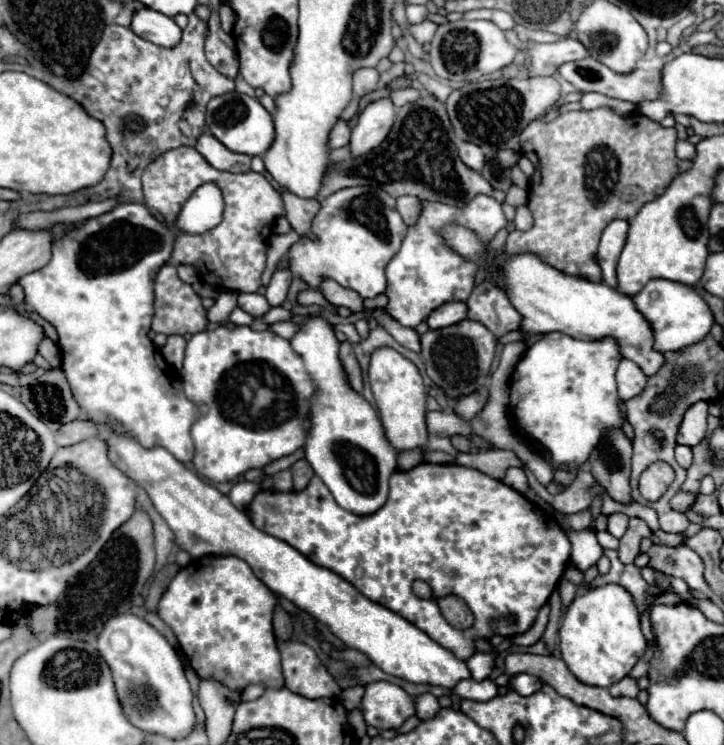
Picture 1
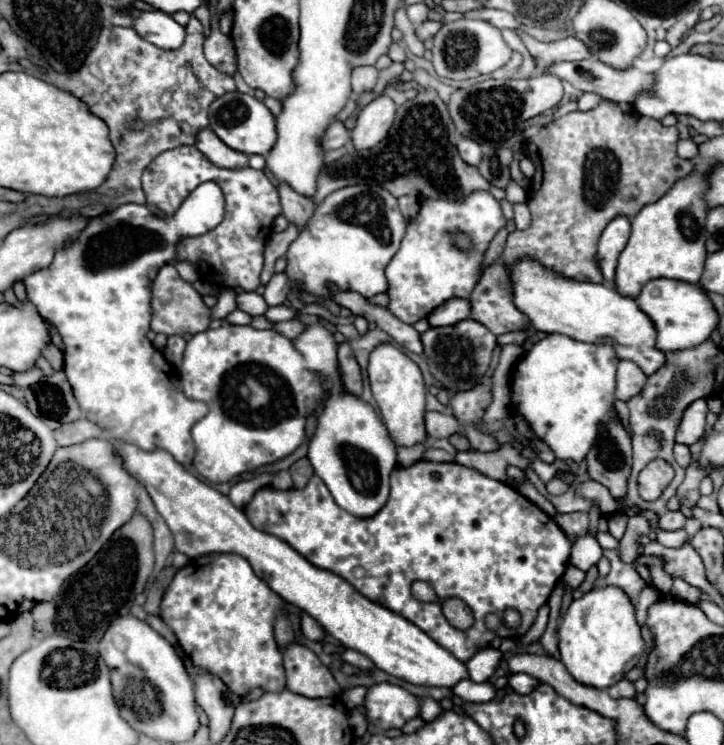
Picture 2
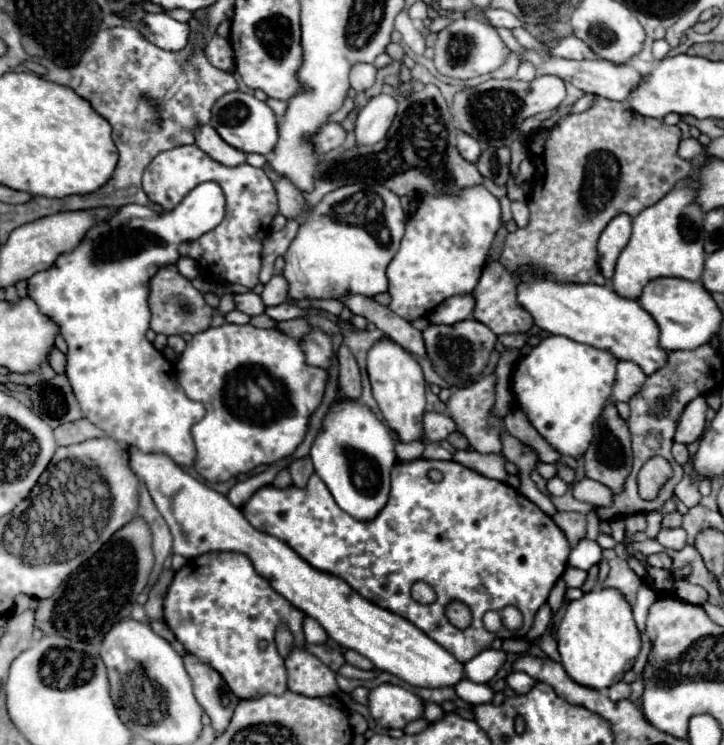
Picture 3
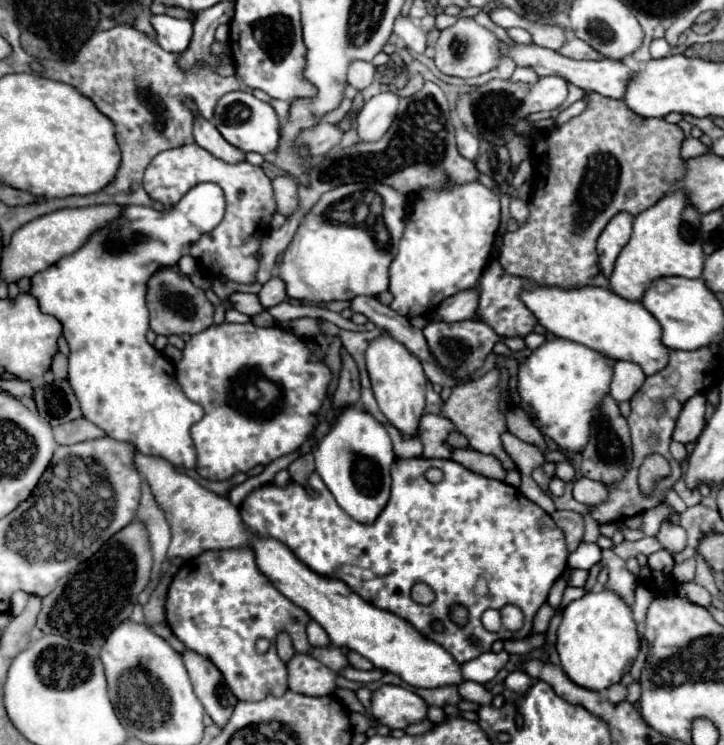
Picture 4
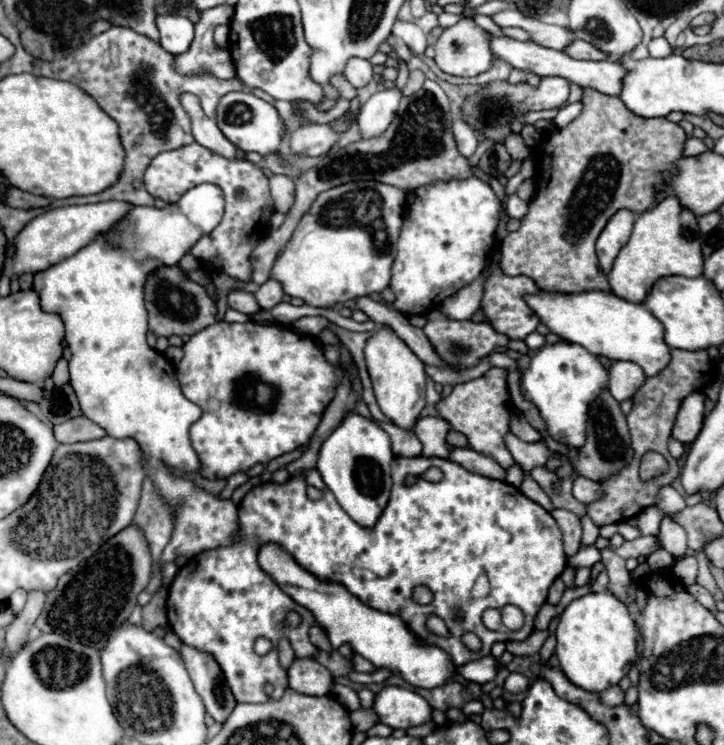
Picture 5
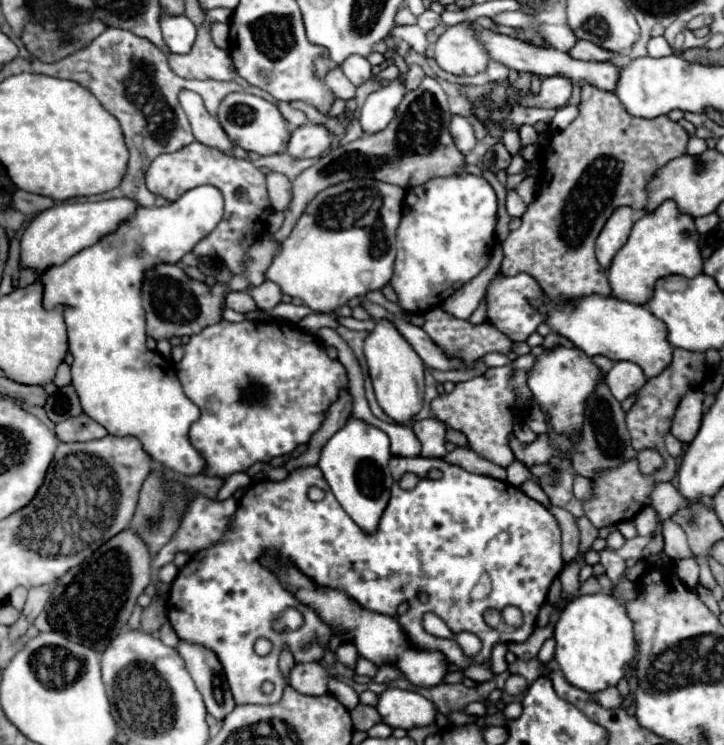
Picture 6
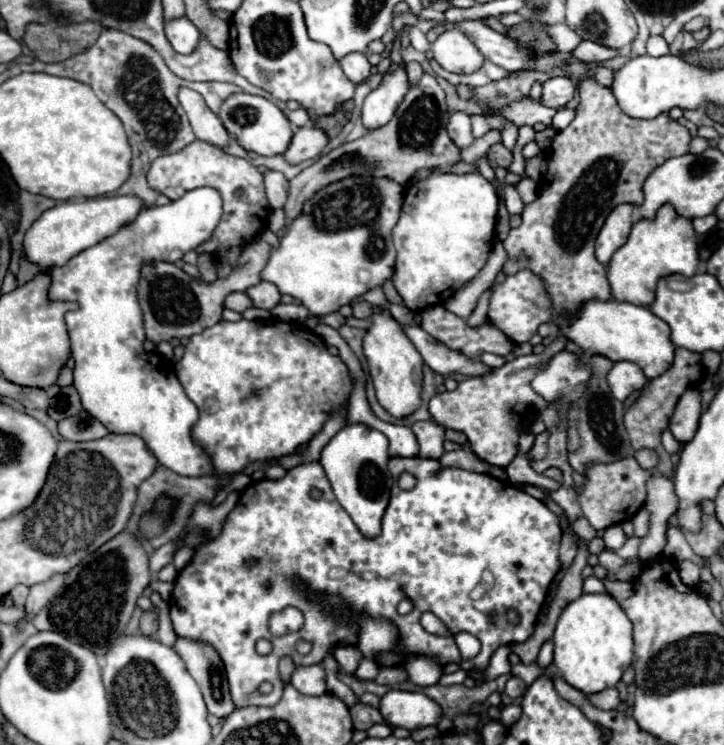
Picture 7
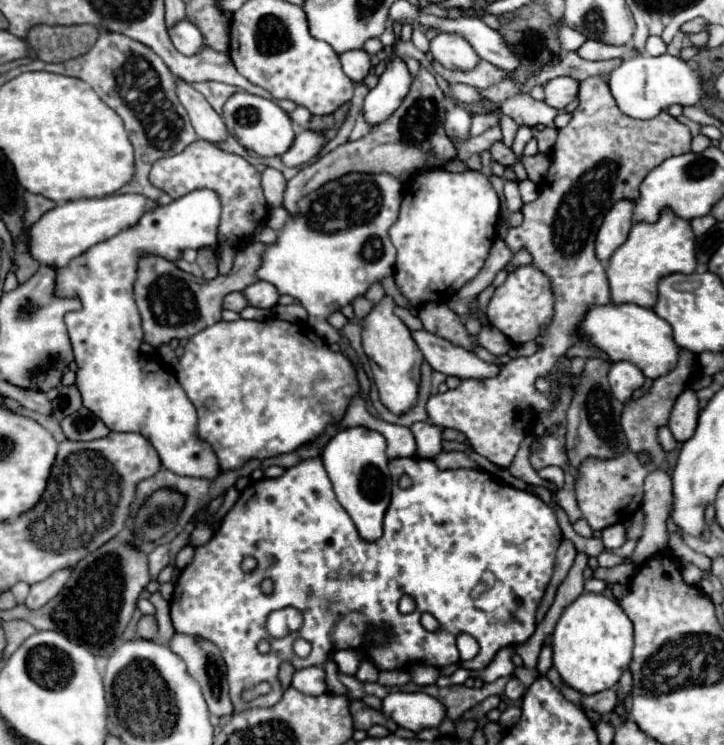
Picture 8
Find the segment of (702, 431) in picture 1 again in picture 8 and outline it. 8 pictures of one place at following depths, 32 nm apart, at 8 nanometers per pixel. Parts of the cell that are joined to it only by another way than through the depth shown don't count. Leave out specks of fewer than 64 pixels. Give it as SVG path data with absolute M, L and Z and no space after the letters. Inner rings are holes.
M684 390L676 398L676 404L668 420L668 428L678 442L686 442L688 438L692 438L698 424L698 414L700 414L700 408L698 408L696 394L692 390Z

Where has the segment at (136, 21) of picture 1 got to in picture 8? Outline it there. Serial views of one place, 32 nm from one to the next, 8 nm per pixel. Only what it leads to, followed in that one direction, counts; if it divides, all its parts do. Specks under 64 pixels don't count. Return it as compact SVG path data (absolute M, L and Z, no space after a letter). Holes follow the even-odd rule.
M182 20L178 22L174 28L168 30L170 32L170 38L174 42L174 46L186 54L186 56L194 56L196 52L202 52L206 42L204 42L204 36L200 34L200 30L188 22L188 20Z

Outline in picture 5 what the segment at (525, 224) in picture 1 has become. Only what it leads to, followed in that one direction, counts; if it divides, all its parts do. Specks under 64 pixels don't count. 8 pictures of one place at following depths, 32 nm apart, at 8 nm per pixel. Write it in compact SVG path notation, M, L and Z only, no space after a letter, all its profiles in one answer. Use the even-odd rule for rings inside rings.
M510 194L508 196L508 204L506 204L506 212L510 218L518 218L522 220L528 212L528 204L524 200L520 200L516 194Z

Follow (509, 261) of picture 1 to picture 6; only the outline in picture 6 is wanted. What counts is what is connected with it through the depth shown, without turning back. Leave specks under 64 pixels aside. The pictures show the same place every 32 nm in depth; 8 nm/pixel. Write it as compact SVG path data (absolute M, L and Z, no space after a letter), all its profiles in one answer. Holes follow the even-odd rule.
M588 296L580 298L574 304L564 302L532 302L540 312L548 316L548 326L556 330L560 336L572 340L578 348L582 348L588 356L602 354L614 362L628 360L638 364L646 378L658 376L672 362L672 346L668 344L668 328L662 320L652 316L646 306L630 304L618 300L614 296Z

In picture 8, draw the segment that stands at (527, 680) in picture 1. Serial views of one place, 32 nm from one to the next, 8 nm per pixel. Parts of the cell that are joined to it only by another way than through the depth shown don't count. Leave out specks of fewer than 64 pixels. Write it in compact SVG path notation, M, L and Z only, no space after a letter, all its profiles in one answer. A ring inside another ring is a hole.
M510 678L510 682L506 684L506 698L512 700L512 702L516 702L516 700L522 698L522 694L524 694L522 682L518 678Z

